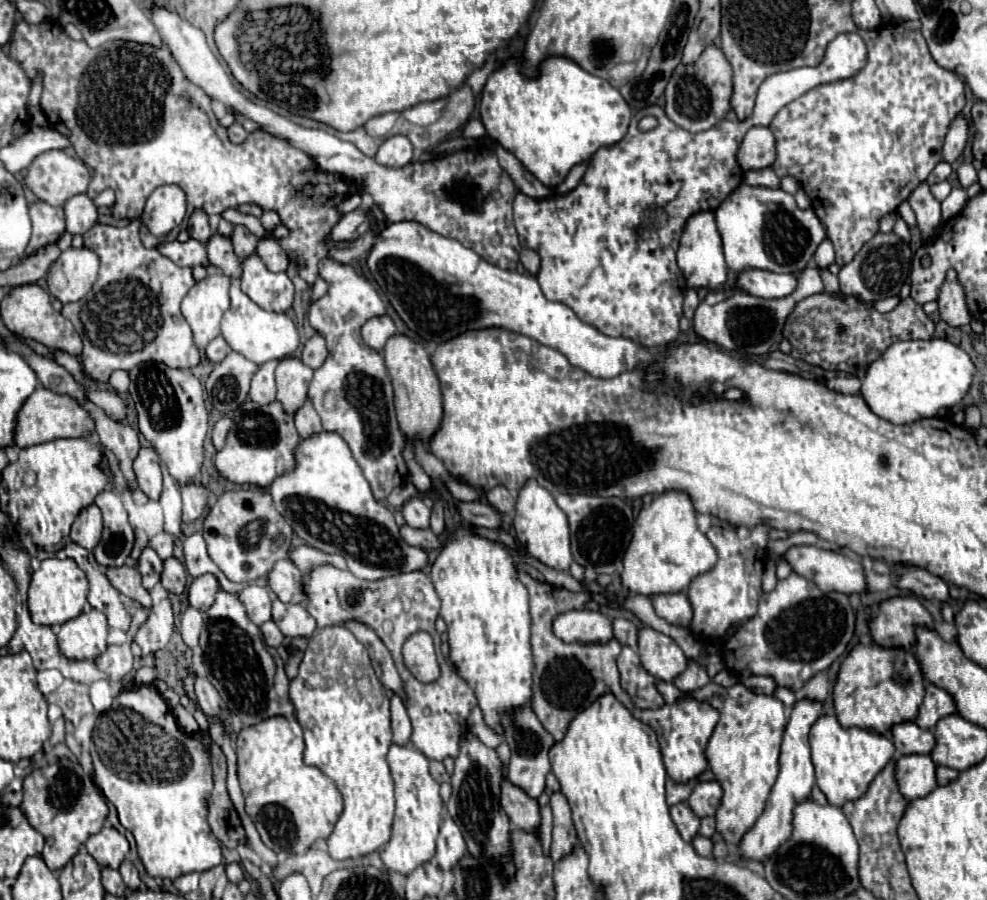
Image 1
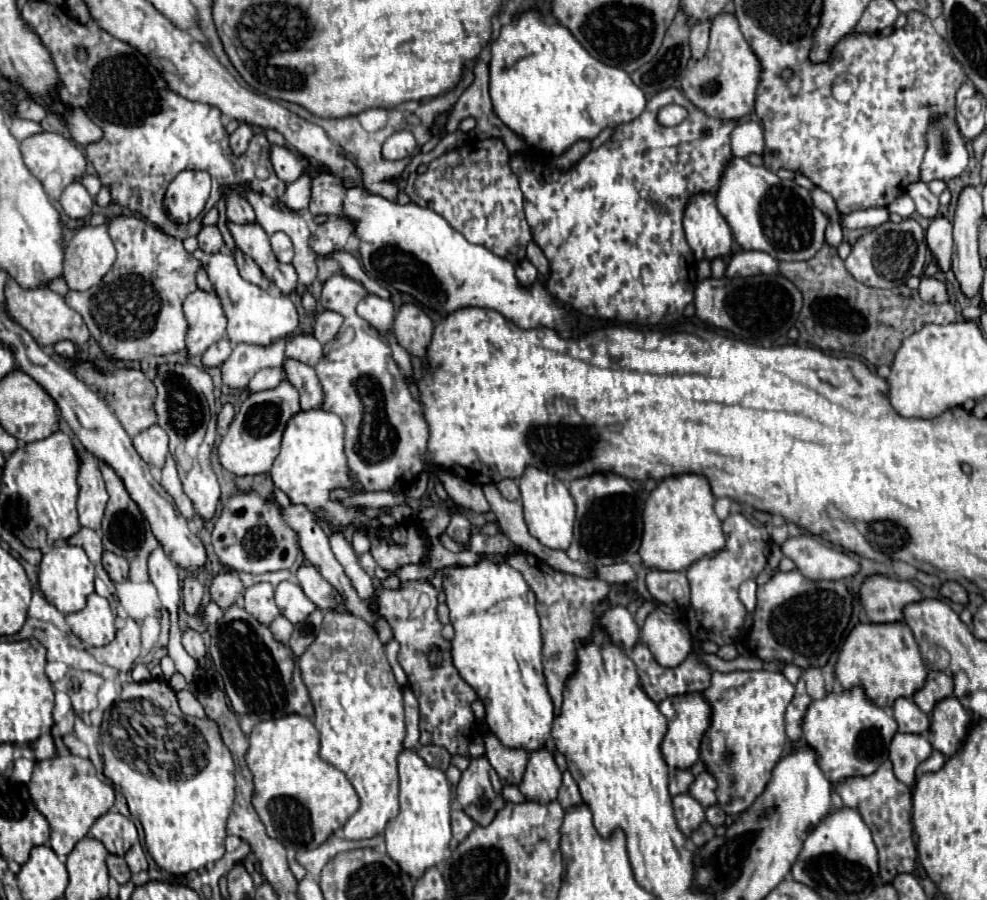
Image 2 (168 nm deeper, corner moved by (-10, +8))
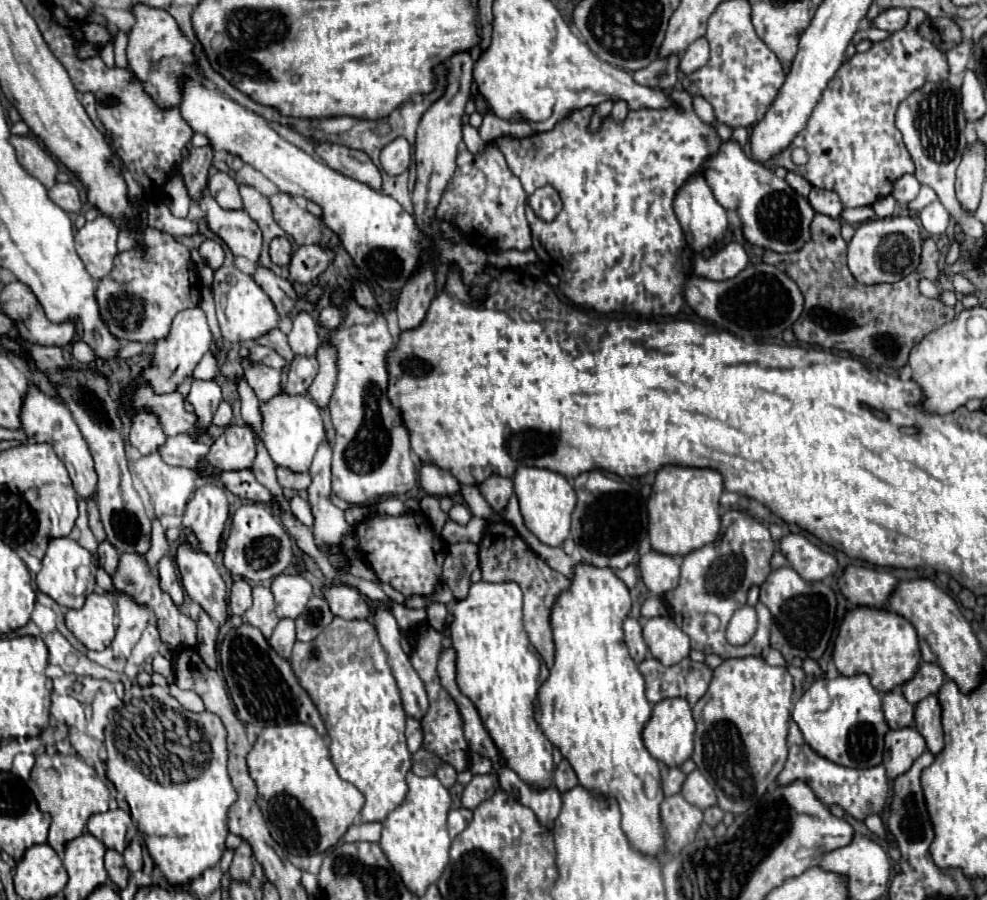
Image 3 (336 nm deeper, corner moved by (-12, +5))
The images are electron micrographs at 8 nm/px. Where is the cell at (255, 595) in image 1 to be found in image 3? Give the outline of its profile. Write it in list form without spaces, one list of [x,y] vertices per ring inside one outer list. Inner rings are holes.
[[[255,585],[253,587],[253,605],[245,613],[247,623],[257,627],[265,637],[269,637],[279,623],[279,617],[275,615],[275,603],[273,603],[273,593],[265,585]]]

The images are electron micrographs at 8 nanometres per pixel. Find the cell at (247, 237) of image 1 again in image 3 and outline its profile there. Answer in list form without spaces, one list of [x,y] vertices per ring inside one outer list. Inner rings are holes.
[[[213,171],[209,177],[209,191],[213,191],[213,197],[223,209],[243,209],[243,199],[239,195],[237,183],[221,171]]]

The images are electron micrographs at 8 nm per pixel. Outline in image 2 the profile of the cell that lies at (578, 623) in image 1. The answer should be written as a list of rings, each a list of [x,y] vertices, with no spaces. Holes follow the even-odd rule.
[[[623,606],[609,608],[601,616],[599,624],[607,630],[611,640],[617,646],[621,646],[621,650],[625,650],[625,652],[633,650],[633,646],[639,642],[639,626],[633,620],[633,616],[629,614],[629,610],[623,608]]]

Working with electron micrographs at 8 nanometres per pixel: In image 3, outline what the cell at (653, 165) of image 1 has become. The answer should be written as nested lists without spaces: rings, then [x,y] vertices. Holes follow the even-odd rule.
[[[671,91],[669,99],[673,103],[671,107],[629,111],[627,119],[621,121],[621,123],[615,123],[615,121],[611,121],[611,117],[607,117],[603,121],[601,129],[595,135],[589,133],[589,129],[587,129],[589,117],[593,113],[593,109],[589,107],[589,109],[583,109],[583,111],[575,111],[569,119],[559,123],[553,131],[537,133],[537,135],[523,137],[523,139],[515,139],[515,137],[497,139],[497,145],[499,145],[501,153],[505,155],[505,161],[507,161],[509,169],[519,177],[519,181],[523,183],[523,189],[527,191],[527,195],[531,195],[533,191],[537,191],[537,189],[541,189],[545,185],[551,185],[551,187],[557,189],[557,193],[559,193],[559,197],[563,201],[563,209],[553,221],[543,221],[541,217],[535,215],[535,211],[531,207],[527,207],[527,221],[529,221],[529,227],[533,231],[533,249],[535,249],[537,257],[547,265],[547,269],[551,269],[559,277],[559,291],[579,307],[587,307],[587,309],[593,309],[597,313],[617,313],[617,315],[623,315],[623,317],[629,317],[629,315],[631,317],[633,315],[637,315],[637,317],[649,317],[649,315],[651,317],[671,317],[671,315],[677,315],[679,309],[685,303],[685,283],[693,273],[693,251],[687,245],[687,241],[683,237],[683,231],[681,231],[681,225],[677,221],[677,215],[673,211],[673,199],[675,199],[675,193],[685,185],[685,181],[689,177],[699,175],[699,173],[705,171],[705,161],[719,151],[723,141],[717,135],[715,127],[701,121],[701,117],[695,113],[691,95],[687,91]]]

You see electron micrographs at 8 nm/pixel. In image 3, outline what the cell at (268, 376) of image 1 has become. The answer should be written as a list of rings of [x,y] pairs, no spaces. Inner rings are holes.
[[[241,347],[239,355],[241,355],[241,363],[245,367],[245,379],[261,403],[269,401],[273,395],[277,395],[281,391],[281,373],[277,369],[271,369],[267,365],[251,365],[247,361],[245,347]]]

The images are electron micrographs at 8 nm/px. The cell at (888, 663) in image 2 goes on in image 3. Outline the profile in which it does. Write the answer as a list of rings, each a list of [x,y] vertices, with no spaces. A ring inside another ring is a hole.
[[[857,607],[855,611],[849,611],[841,623],[833,649],[833,661],[841,675],[865,673],[879,693],[893,691],[913,679],[919,669],[921,651],[915,627],[905,617],[889,609],[877,611],[869,607]]]

